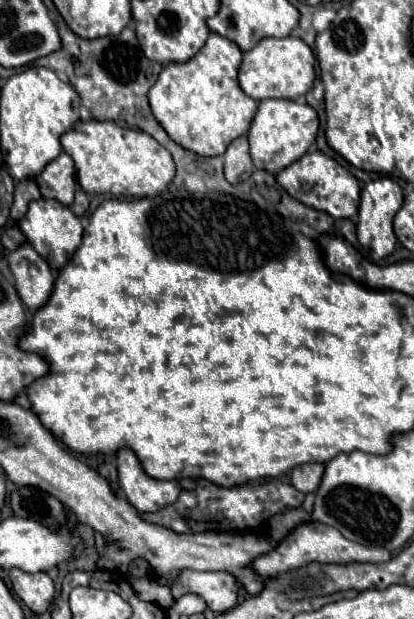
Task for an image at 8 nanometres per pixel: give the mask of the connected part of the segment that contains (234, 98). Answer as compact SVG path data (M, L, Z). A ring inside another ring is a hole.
M209 34L205 46L191 60L183 64L167 64L163 68L157 82L149 90L149 104L155 120L163 126L163 130L173 142L199 156L221 156L229 146L229 142L247 134L251 120L257 112L257 102L249 98L239 86L237 74L241 66L241 56L243 54L235 42L229 42L219 34Z

